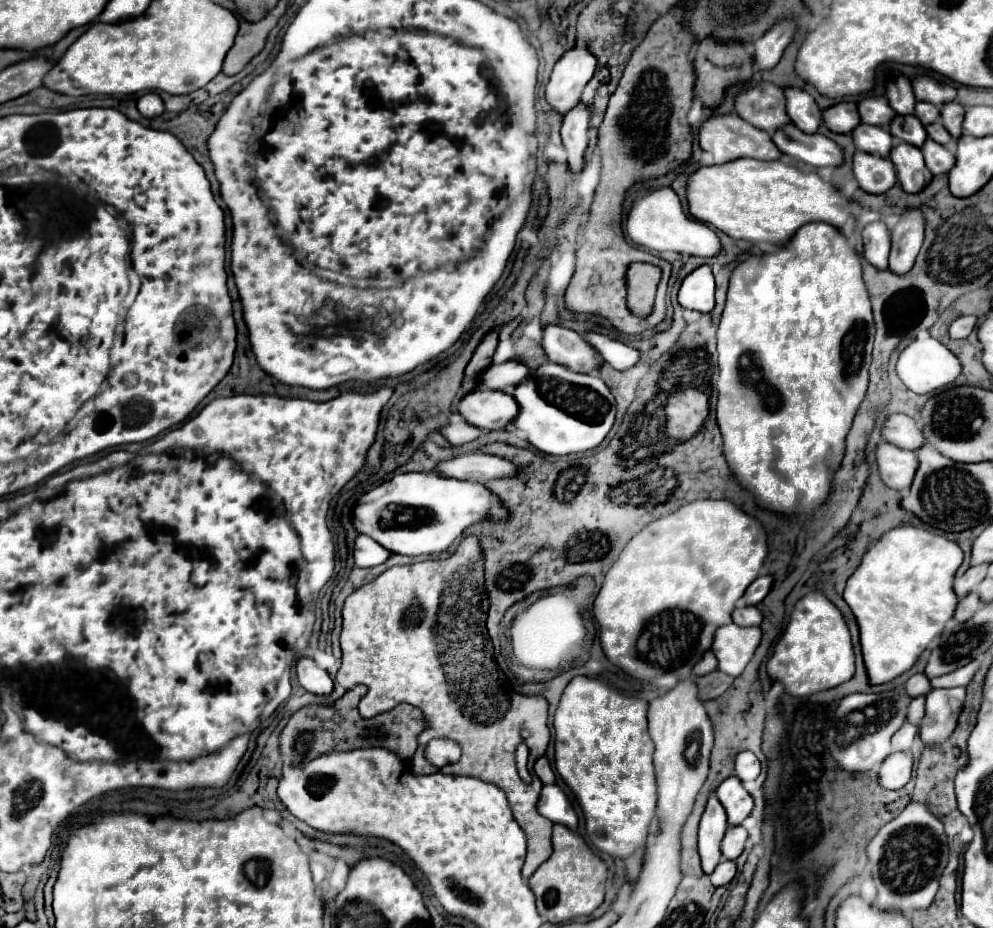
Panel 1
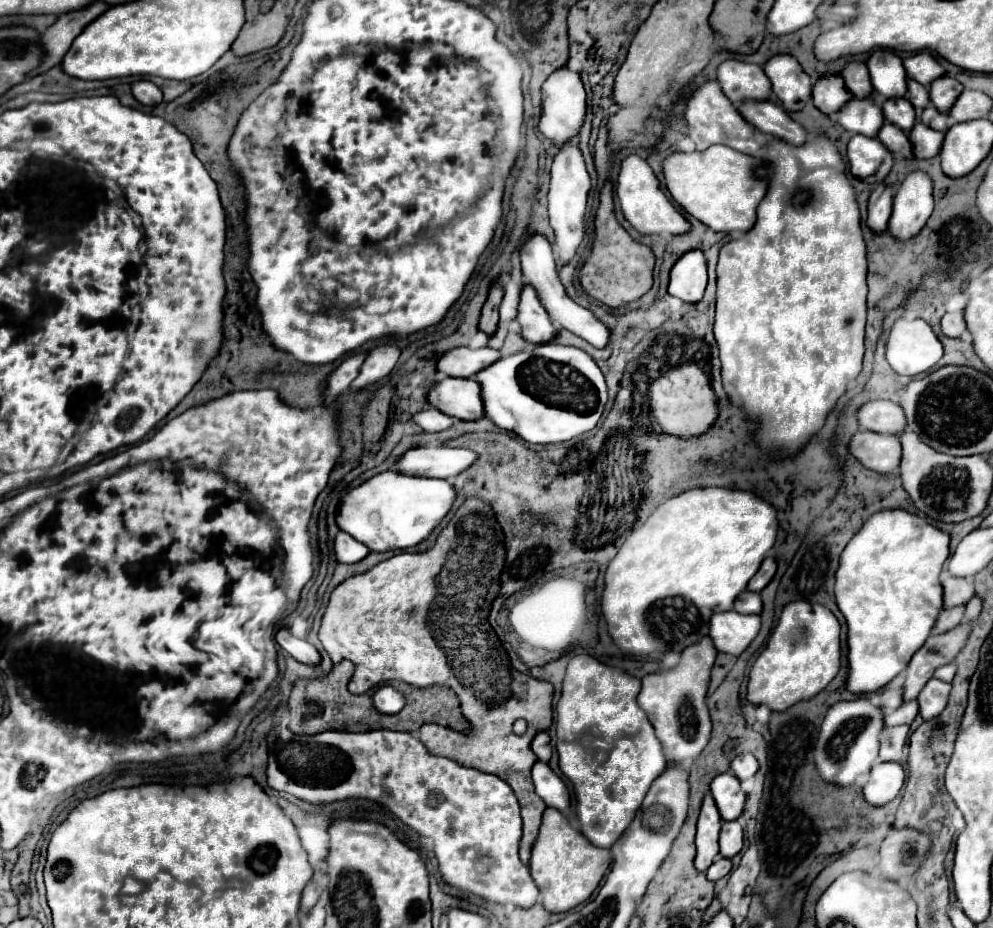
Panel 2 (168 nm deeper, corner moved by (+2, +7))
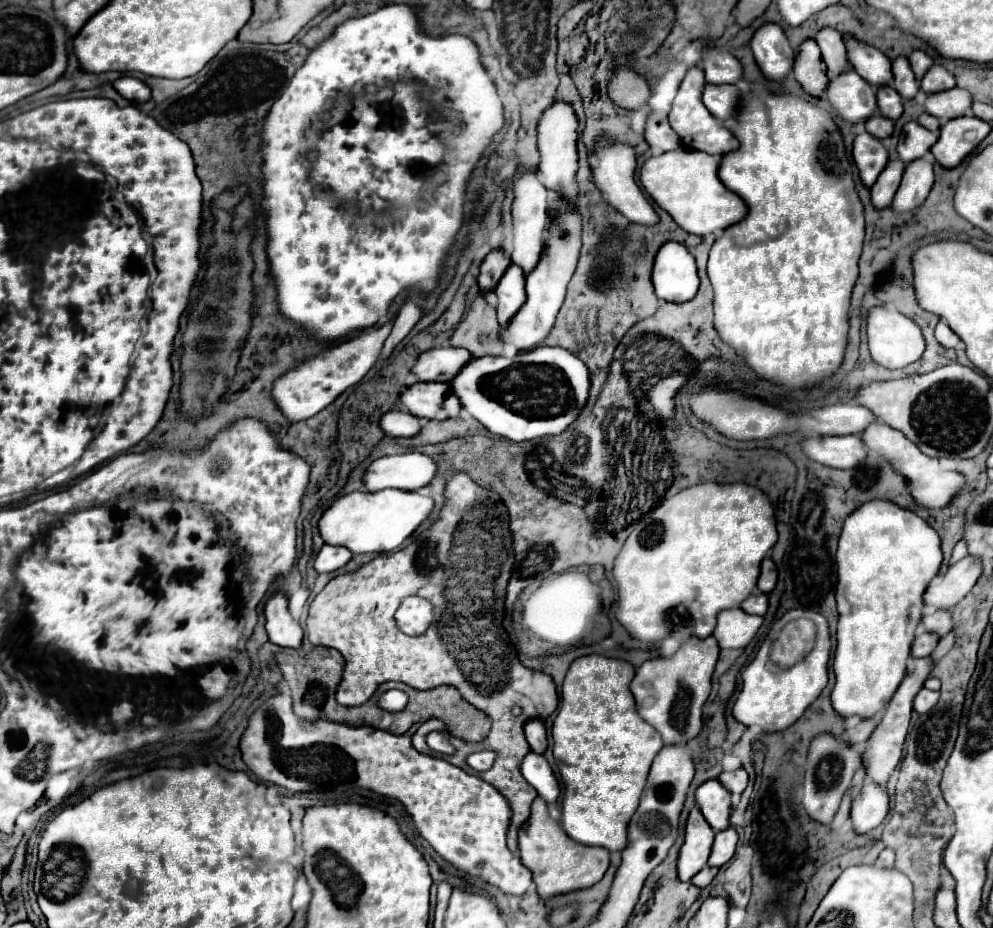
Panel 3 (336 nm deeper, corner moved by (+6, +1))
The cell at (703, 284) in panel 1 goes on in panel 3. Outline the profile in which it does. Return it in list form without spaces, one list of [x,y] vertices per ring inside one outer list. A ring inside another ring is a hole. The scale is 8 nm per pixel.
[[[668,240],[654,256],[652,284],[660,300],[688,302],[698,292],[696,262],[686,246]]]

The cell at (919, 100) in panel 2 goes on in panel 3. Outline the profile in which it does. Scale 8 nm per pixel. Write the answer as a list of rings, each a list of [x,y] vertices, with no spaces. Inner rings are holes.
[[[898,56],[894,62],[892,62],[892,74],[894,74],[894,80],[892,80],[892,88],[904,96],[904,98],[914,98],[920,90],[920,84],[916,82],[916,76],[910,68],[910,62],[906,56]]]

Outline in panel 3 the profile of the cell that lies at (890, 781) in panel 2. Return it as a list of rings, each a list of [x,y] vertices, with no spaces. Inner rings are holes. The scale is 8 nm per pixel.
[[[872,782],[864,784],[862,792],[854,798],[852,810],[850,810],[854,832],[866,834],[876,826],[880,826],[880,822],[888,814],[888,808],[890,806],[888,806],[886,790],[880,786],[872,786]]]

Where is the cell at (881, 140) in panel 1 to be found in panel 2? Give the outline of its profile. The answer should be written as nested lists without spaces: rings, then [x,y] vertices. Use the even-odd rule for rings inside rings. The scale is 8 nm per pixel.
[[[854,100],[838,112],[838,122],[844,130],[852,134],[862,134],[868,138],[874,138],[880,128],[884,126],[884,116],[880,102],[876,100]]]

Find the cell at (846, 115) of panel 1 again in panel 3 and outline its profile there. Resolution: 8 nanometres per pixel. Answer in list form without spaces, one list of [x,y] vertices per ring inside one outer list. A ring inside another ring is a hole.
[[[804,40],[800,44],[792,72],[802,88],[814,96],[818,96],[830,82],[826,74],[826,64],[822,62],[818,44],[814,40]]]

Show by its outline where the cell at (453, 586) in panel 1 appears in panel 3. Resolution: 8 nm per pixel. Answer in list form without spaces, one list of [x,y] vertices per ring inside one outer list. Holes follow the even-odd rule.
[[[456,472],[452,474],[452,478],[448,480],[444,488],[444,506],[438,518],[432,522],[430,528],[416,532],[416,548],[418,550],[414,552],[414,542],[412,542],[398,552],[384,554],[384,556],[370,560],[368,564],[360,566],[358,570],[350,574],[334,576],[310,604],[308,620],[306,620],[308,638],[314,646],[330,646],[342,652],[346,666],[344,666],[342,680],[336,690],[336,700],[342,706],[360,706],[378,690],[380,684],[394,680],[394,682],[404,682],[418,690],[430,690],[440,684],[450,684],[462,694],[462,698],[466,698],[472,706],[478,706],[478,710],[490,716],[492,730],[490,730],[488,740],[476,744],[476,742],[464,742],[458,738],[450,738],[450,742],[456,748],[456,754],[452,756],[438,754],[430,750],[426,744],[428,732],[432,730],[446,732],[446,724],[440,720],[424,722],[412,736],[412,746],[422,754],[442,756],[450,764],[466,772],[470,770],[470,774],[480,776],[482,780],[492,784],[508,800],[512,818],[510,818],[506,838],[508,838],[508,848],[514,854],[518,854],[516,834],[522,822],[526,822],[526,818],[530,816],[530,804],[536,798],[536,790],[522,778],[522,772],[520,772],[522,758],[530,752],[528,740],[524,738],[524,722],[530,718],[550,716],[558,706],[558,694],[556,694],[556,686],[550,674],[522,666],[522,662],[518,660],[516,648],[508,646],[510,644],[508,634],[502,626],[506,586],[514,570],[514,550],[512,550],[512,532],[508,526],[508,510],[496,492],[478,486],[466,472]],[[406,596],[420,596],[434,604],[434,622],[422,636],[406,636],[396,626],[394,614]],[[512,706],[520,706],[522,714],[514,716]],[[480,750],[498,752],[496,762],[492,770],[488,772],[476,772],[468,768],[466,764],[466,756],[472,752],[480,752]]]

